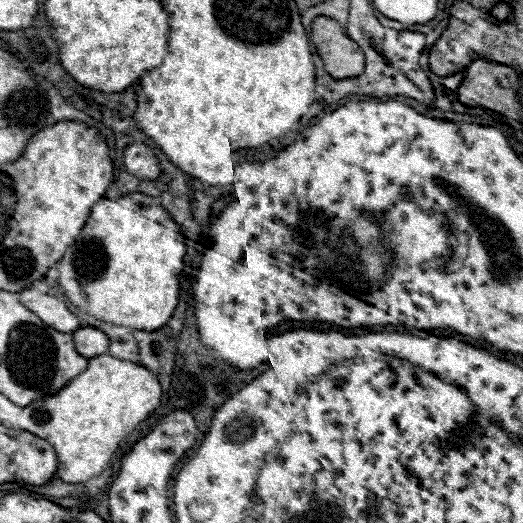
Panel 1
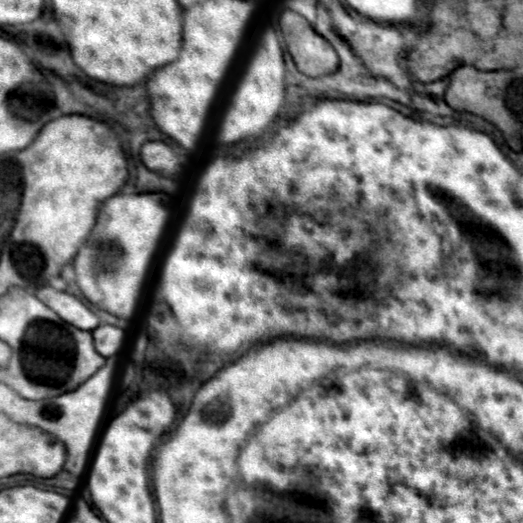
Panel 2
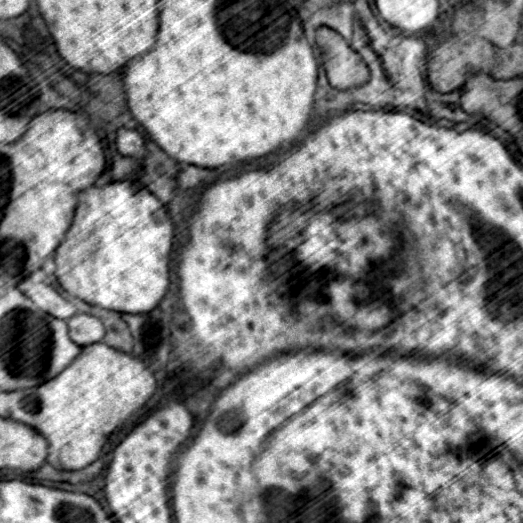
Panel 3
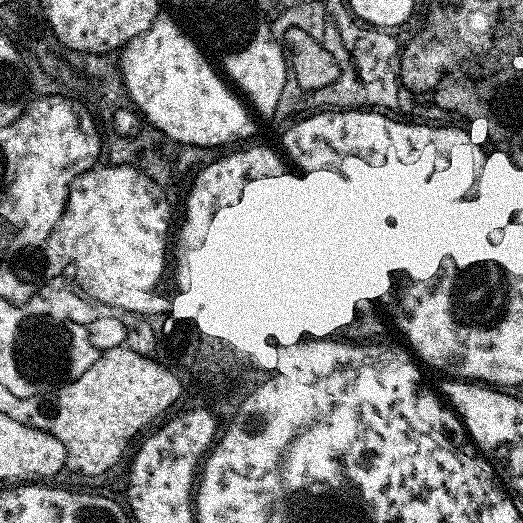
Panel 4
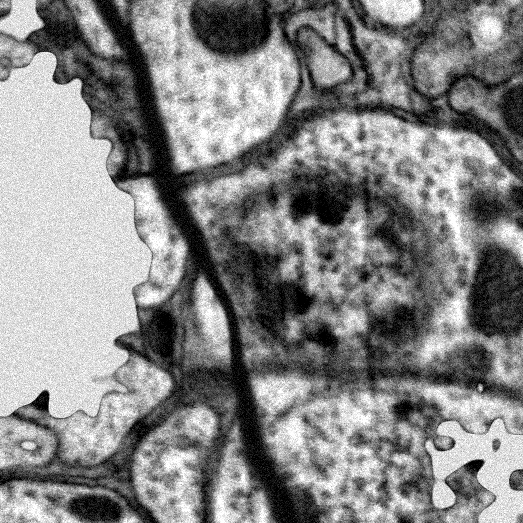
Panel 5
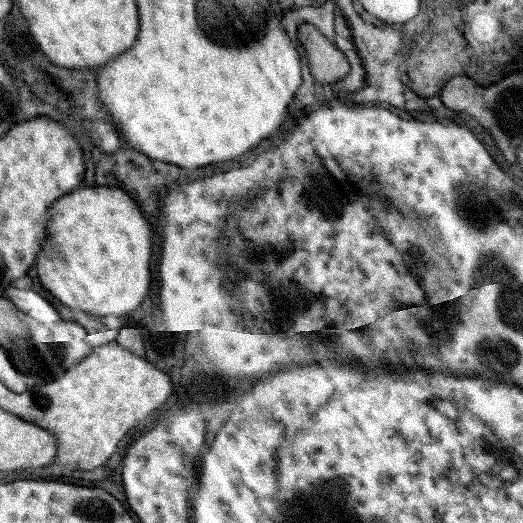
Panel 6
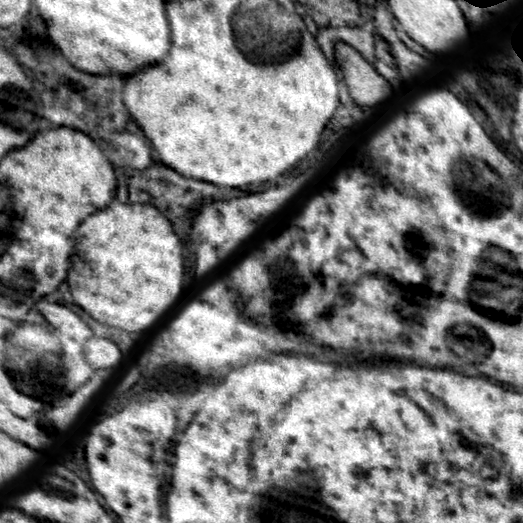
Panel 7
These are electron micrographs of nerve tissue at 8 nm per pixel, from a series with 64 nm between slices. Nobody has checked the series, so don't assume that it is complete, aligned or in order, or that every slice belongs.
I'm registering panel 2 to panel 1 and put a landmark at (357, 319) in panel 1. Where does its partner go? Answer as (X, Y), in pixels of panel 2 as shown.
(347, 326)

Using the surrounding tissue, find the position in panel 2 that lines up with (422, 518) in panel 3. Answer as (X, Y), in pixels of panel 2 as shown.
(415, 515)

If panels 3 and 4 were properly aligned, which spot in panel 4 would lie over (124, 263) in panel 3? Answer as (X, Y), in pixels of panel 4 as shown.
(119, 248)

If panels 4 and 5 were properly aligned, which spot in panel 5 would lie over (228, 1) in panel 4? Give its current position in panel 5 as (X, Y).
(243, 2)

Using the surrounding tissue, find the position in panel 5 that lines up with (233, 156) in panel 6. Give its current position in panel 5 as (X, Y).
(220, 161)

